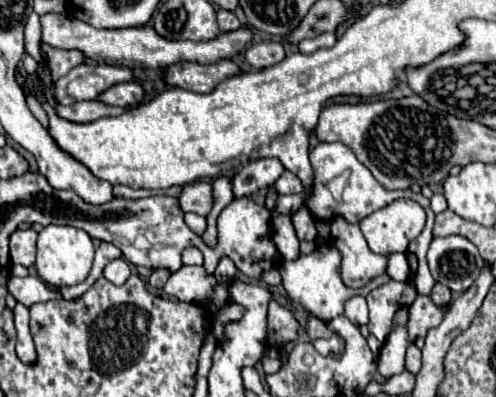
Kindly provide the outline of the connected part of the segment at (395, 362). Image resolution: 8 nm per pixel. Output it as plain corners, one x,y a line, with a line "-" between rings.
402,307
396,313
394,319
394,327
390,331
390,335
386,337
380,355
378,355
378,373
382,377
392,377
402,373
404,367
404,355
406,355
406,347
408,347
408,333
406,333
406,315
408,315
408,307

